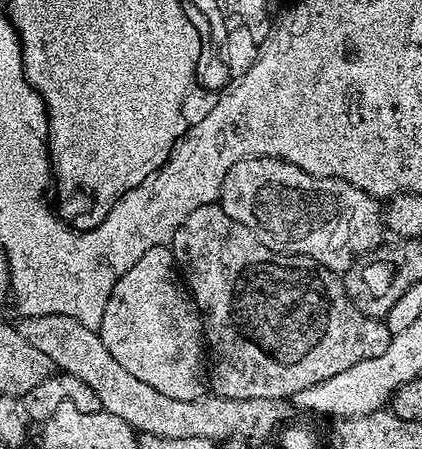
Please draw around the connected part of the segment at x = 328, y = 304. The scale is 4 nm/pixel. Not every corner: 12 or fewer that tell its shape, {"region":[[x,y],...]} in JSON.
{"region":[[220,203],[173,256],[214,396],[288,401],[394,333]]}

